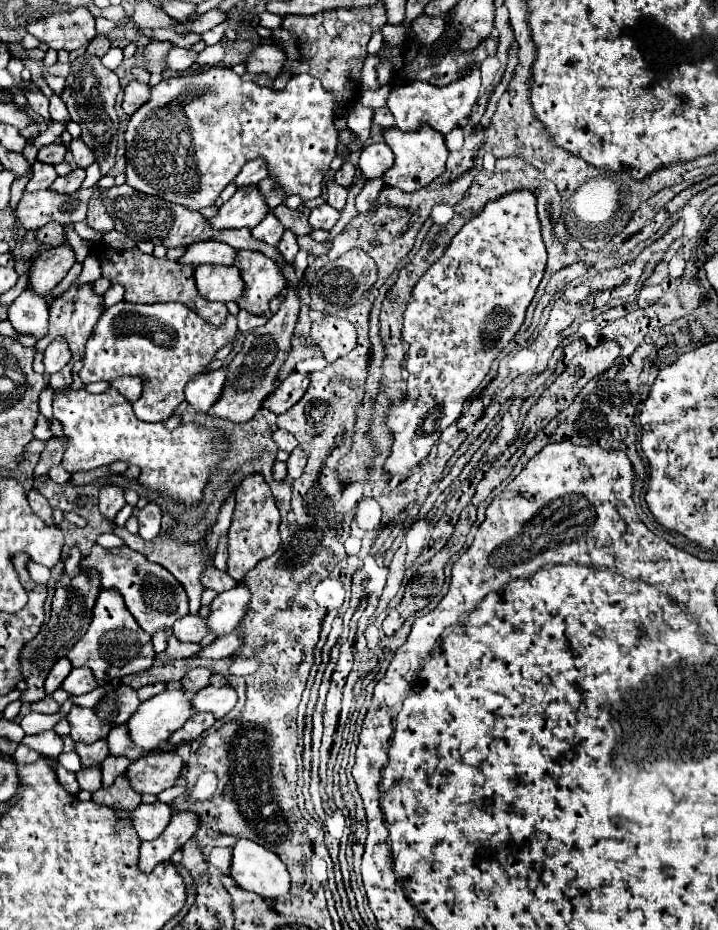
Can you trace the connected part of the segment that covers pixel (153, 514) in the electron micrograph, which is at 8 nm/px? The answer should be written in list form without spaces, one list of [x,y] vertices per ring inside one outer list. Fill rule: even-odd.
[[[149,502],[145,508],[137,512],[139,520],[139,536],[145,540],[151,540],[161,530],[161,508],[157,502]]]

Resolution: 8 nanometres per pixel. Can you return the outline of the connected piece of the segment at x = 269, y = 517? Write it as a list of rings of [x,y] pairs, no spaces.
[[[255,472],[247,476],[237,488],[237,504],[233,514],[233,524],[229,528],[231,538],[231,572],[229,576],[237,582],[245,578],[245,574],[255,568],[257,562],[273,556],[279,546],[279,510],[275,498],[265,482],[265,478]]]

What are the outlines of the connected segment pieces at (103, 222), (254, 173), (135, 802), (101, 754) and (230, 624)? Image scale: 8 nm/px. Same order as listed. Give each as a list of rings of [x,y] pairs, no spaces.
[[[93,186],[93,190],[95,190],[95,194],[93,194],[93,198],[89,200],[87,226],[93,228],[93,230],[99,232],[99,234],[111,232],[111,230],[115,228],[115,224],[113,224],[113,220],[107,216],[107,212],[105,212],[105,208],[103,208],[103,204],[101,204],[105,190],[101,190],[101,188],[97,188],[97,186]]]
[[[255,158],[241,168],[239,176],[235,178],[235,184],[237,186],[249,186],[249,184],[259,184],[265,178],[269,178],[269,168],[263,162],[263,158]]]
[[[121,774],[115,778],[115,782],[109,788],[99,788],[93,794],[93,800],[103,806],[109,806],[109,808],[135,810],[141,804],[141,794],[131,788],[127,774]]]
[[[99,740],[91,746],[87,744],[75,744],[75,752],[81,756],[81,762],[83,766],[87,764],[95,764],[95,762],[101,762],[107,754],[109,754],[109,746],[107,746],[107,740]]]
[[[243,582],[227,592],[221,592],[211,604],[211,616],[207,618],[209,630],[215,632],[217,636],[235,630],[243,616],[247,614],[249,602],[251,592]]]

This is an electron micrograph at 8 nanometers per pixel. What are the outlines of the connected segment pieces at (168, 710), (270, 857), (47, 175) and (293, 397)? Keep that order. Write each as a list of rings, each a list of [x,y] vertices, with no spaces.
[[[171,684],[167,690],[163,690],[161,694],[145,700],[139,710],[131,716],[129,720],[129,734],[133,738],[133,742],[139,746],[139,748],[145,748],[145,750],[153,750],[157,748],[159,742],[167,740],[175,730],[179,730],[195,712],[195,708],[191,706],[191,694],[185,692],[183,688]]]
[[[239,840],[235,844],[231,878],[243,890],[271,900],[287,896],[291,890],[287,866],[279,860],[277,854],[253,840]]]
[[[35,162],[33,164],[33,178],[29,180],[25,192],[37,192],[37,190],[49,190],[53,180],[57,178],[55,166],[51,164],[43,164],[43,162]]]
[[[291,372],[277,388],[275,392],[267,398],[267,404],[263,404],[263,408],[275,412],[275,414],[283,414],[287,412],[295,402],[299,402],[303,398],[303,394],[309,388],[309,376],[307,374],[299,374],[299,372]]]

